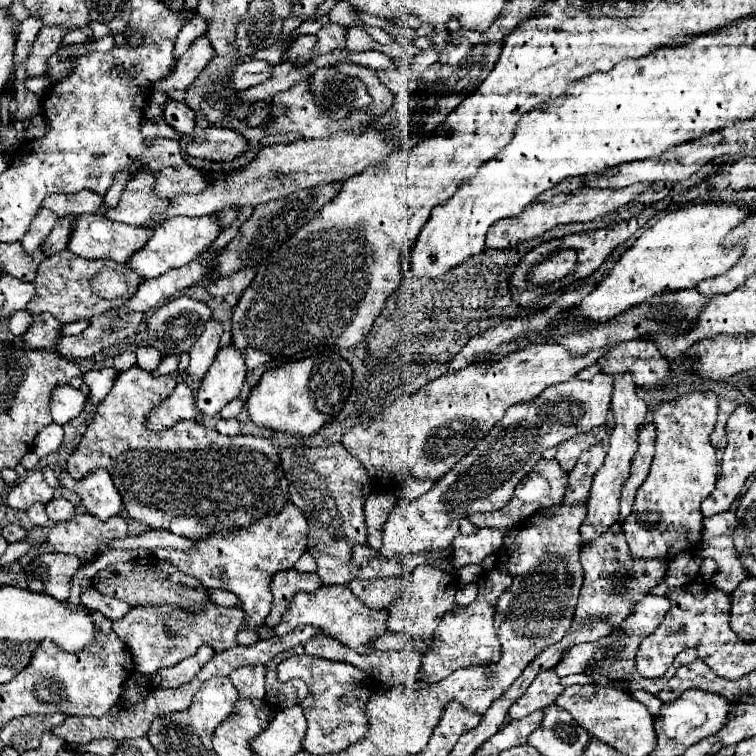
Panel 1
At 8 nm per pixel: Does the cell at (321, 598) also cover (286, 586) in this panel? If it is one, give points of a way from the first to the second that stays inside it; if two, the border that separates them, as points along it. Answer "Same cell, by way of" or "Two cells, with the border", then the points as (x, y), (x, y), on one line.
Two cells, with the border (273, 628), (280, 624), (283, 614), (288, 609), (288, 605), (296, 593), (300, 591), (316, 591), (321, 584)

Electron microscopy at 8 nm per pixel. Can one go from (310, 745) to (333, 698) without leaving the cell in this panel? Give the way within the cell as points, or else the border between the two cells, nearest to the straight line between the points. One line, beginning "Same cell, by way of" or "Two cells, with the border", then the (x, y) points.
Same cell, by way of (311, 720), (329, 716)

